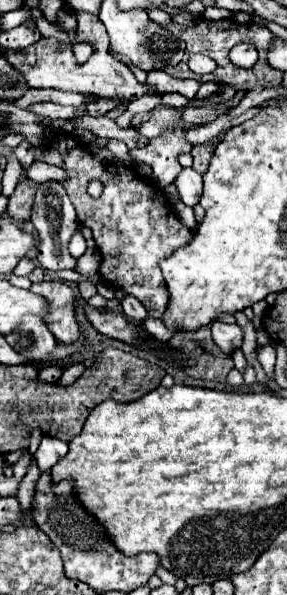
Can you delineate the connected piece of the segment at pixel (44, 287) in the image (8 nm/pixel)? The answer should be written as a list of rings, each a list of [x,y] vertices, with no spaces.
[[[41,282],[33,284],[31,290],[35,294],[47,296],[51,300],[51,332],[59,342],[75,342],[79,338],[79,328],[77,328],[77,316],[75,316],[75,304],[77,304],[77,294],[75,290],[61,282]]]

